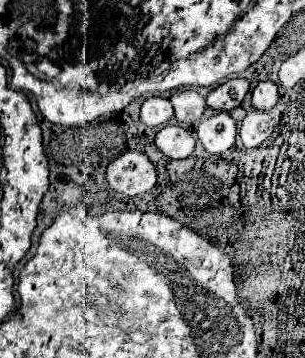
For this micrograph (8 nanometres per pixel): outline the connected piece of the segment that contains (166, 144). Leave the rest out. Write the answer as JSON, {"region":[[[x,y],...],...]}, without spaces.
{"region":[[[179,124],[163,126],[155,134],[155,144],[169,158],[187,158],[195,148],[193,136]]]}

